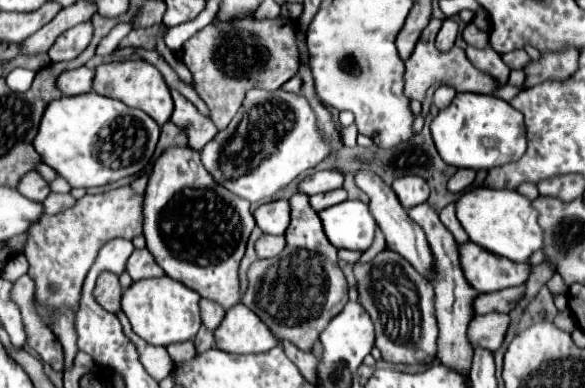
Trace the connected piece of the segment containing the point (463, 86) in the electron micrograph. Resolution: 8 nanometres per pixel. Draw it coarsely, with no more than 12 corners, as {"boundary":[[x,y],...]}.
{"boundary":[[433,18],[405,62],[403,94],[423,102],[435,82],[493,94],[497,80],[465,52],[439,52]]}

